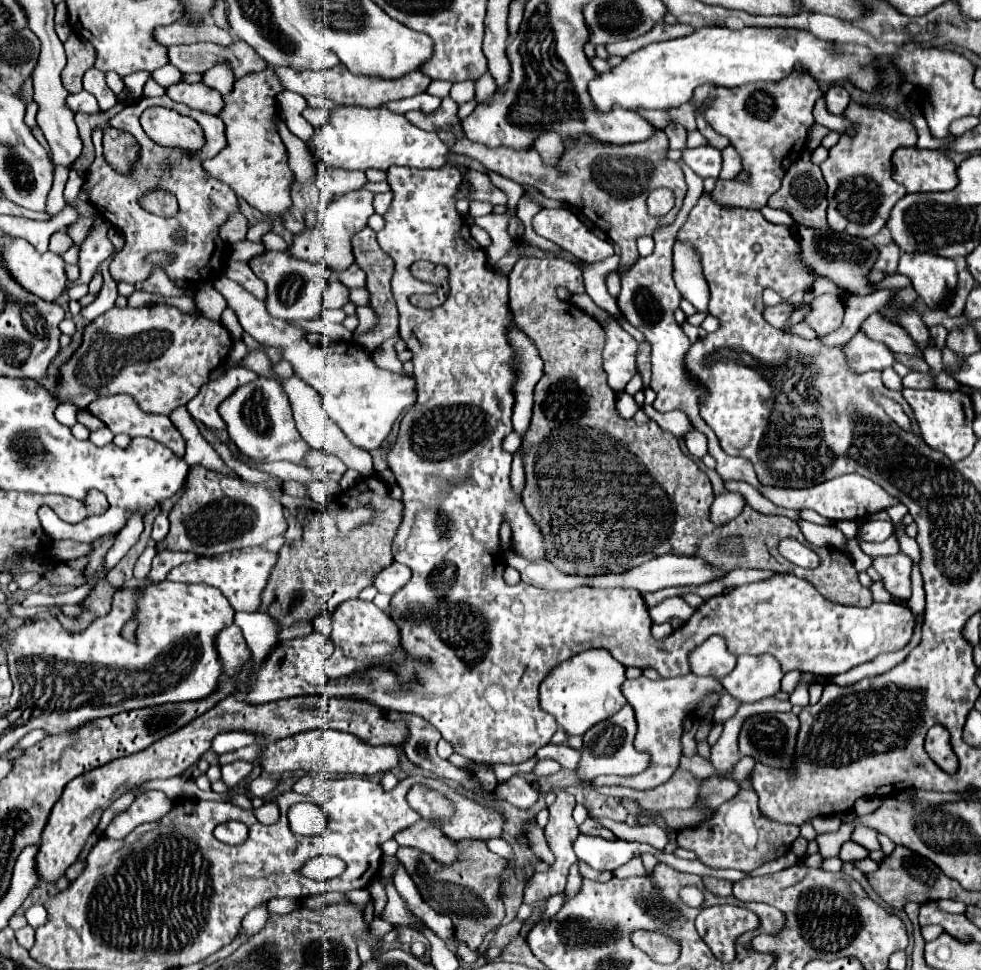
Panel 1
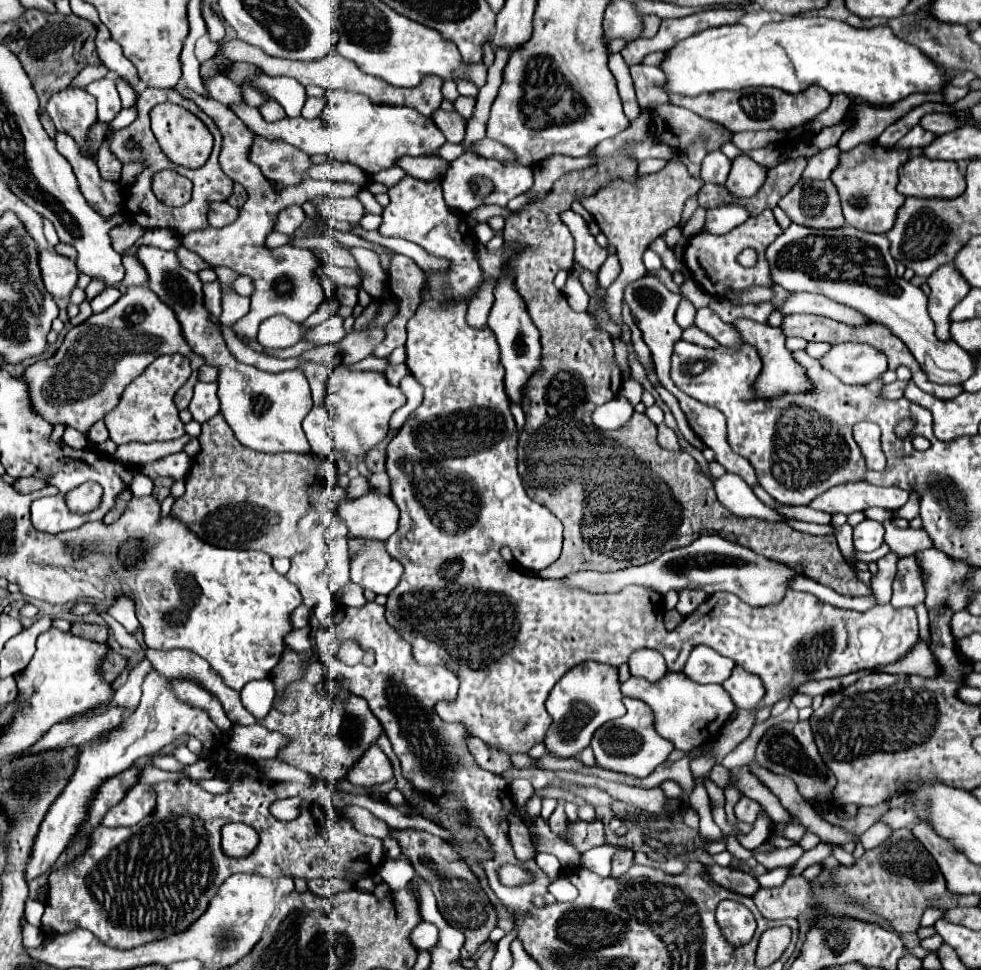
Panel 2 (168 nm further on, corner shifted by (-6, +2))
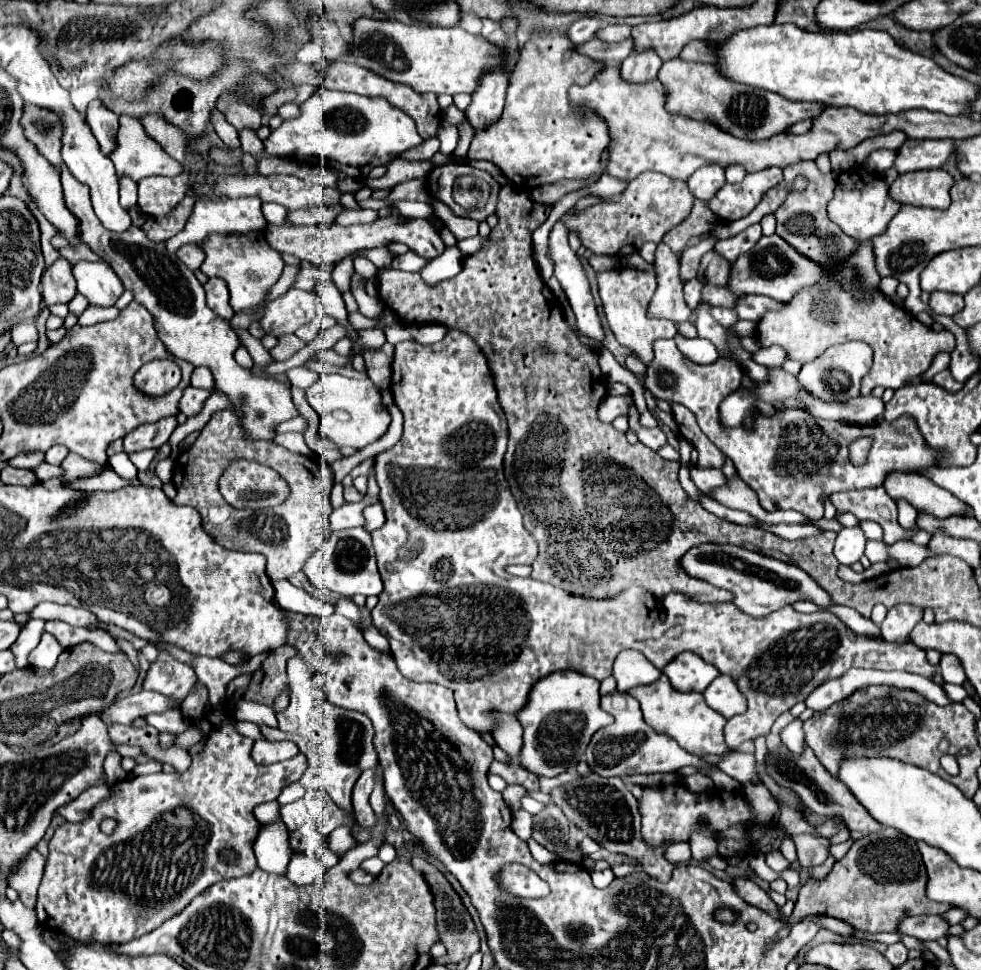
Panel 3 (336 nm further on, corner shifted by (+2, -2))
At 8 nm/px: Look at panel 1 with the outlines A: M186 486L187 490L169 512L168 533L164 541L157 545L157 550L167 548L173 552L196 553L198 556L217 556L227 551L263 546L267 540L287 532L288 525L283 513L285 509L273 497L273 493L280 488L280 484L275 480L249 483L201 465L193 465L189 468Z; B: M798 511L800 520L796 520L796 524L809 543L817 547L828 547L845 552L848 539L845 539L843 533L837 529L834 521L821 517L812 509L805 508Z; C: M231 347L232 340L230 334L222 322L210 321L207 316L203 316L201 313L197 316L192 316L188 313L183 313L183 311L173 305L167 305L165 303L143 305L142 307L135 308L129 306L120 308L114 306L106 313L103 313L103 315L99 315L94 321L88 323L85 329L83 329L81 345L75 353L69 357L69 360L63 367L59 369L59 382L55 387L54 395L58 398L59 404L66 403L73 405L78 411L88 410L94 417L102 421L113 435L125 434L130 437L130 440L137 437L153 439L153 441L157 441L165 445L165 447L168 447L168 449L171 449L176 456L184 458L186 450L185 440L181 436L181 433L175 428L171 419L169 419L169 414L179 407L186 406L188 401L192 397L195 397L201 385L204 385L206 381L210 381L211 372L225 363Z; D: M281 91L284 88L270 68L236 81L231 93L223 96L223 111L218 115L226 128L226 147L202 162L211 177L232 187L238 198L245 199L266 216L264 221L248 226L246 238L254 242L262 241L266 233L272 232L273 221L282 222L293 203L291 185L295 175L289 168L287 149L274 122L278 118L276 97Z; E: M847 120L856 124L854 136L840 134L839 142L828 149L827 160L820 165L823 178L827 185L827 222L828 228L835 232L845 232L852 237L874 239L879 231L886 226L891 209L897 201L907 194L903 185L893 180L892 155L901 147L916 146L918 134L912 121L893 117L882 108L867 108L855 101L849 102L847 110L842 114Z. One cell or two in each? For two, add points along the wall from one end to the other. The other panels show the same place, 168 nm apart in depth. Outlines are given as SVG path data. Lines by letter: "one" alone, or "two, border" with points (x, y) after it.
A: one
B: two, border (800, 519), (816, 524), (834, 524)
C: two, border (88, 409), (87, 406), (100, 396), (123, 392), (128, 394), (147, 412), (168, 416)
D: one
E: one

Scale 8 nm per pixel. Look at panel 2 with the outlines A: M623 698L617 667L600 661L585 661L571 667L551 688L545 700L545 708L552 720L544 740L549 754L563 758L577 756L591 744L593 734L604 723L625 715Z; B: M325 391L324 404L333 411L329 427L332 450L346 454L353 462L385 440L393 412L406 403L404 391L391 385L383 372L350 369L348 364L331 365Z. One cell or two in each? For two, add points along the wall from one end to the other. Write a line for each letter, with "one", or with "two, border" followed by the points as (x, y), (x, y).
A: one
B: one

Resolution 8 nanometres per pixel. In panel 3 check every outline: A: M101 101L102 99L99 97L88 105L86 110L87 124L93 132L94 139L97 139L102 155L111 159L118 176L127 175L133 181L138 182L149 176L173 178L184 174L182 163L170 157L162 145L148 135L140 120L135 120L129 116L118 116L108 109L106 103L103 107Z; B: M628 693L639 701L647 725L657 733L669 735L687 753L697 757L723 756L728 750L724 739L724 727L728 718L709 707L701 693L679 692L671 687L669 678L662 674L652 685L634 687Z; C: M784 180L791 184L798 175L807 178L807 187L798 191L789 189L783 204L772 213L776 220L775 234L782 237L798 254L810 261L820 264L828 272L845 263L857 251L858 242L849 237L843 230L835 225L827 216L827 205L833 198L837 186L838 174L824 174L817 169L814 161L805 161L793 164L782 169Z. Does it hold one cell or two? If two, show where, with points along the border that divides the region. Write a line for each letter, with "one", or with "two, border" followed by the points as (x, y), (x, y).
A: two, border (120, 116), (118, 119), (116, 146), (110, 157)
B: one
C: one

